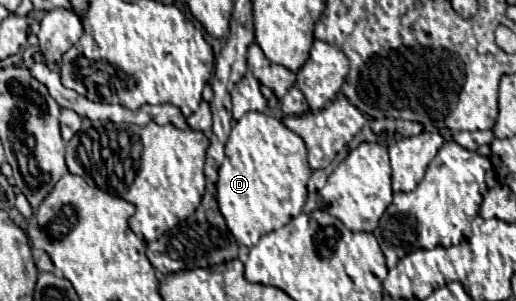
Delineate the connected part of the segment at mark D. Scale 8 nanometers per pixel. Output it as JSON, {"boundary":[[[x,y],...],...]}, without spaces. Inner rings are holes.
{"boundary":[[[247,113],[231,129],[225,145],[225,163],[219,169],[217,181],[217,203],[227,221],[229,231],[239,245],[253,247],[261,235],[287,225],[293,217],[303,211],[307,199],[307,179],[311,169],[307,165],[307,149],[299,135],[287,129],[279,119],[265,113]]]}

